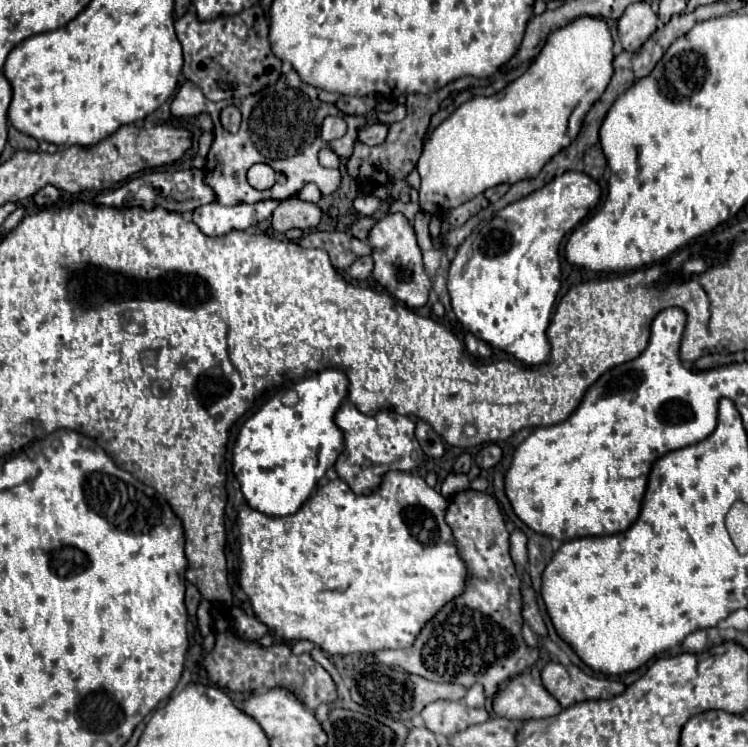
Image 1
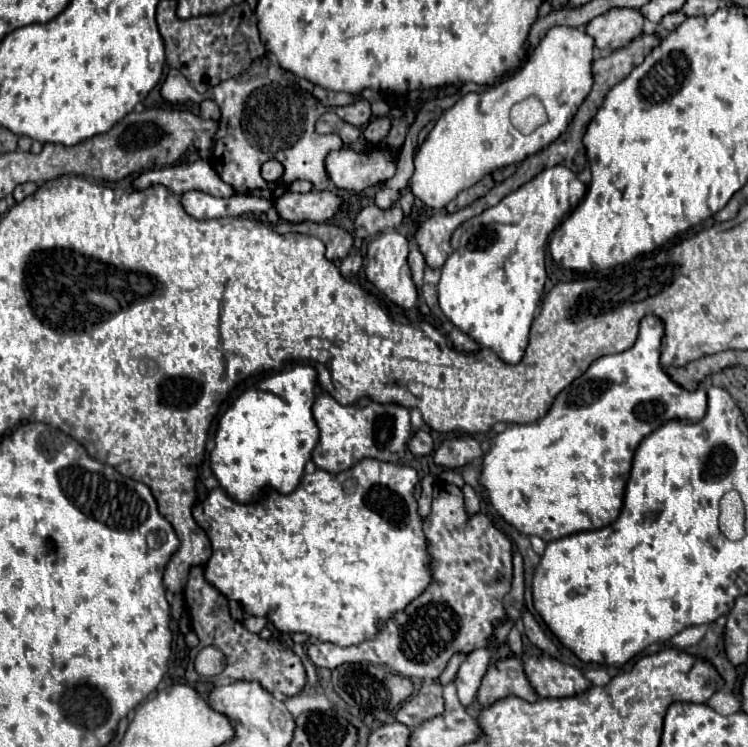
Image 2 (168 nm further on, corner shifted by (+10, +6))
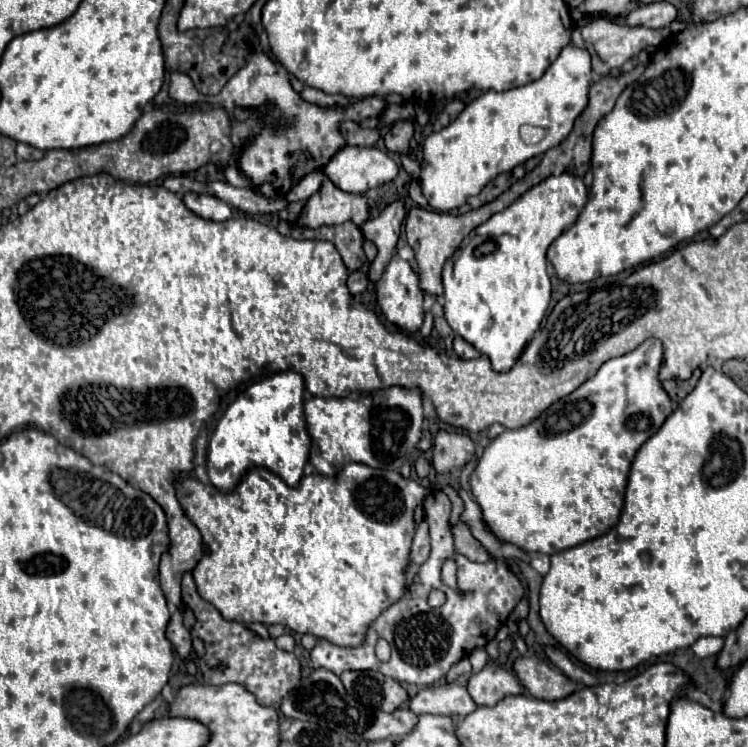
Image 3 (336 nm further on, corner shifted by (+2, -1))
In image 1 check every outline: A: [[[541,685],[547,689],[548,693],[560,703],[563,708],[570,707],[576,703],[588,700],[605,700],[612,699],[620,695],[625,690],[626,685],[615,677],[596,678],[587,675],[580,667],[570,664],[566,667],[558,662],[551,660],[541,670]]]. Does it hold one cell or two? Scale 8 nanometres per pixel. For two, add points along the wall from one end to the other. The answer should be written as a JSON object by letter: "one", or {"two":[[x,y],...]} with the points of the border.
{"A":"one"}

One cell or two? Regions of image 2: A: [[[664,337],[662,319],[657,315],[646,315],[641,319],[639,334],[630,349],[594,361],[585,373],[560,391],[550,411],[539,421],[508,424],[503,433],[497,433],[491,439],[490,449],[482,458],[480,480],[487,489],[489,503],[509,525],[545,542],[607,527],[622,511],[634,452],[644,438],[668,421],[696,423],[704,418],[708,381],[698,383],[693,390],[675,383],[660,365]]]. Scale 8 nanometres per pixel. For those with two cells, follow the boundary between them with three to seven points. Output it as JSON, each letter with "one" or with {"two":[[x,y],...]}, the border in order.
{"A":"one"}

